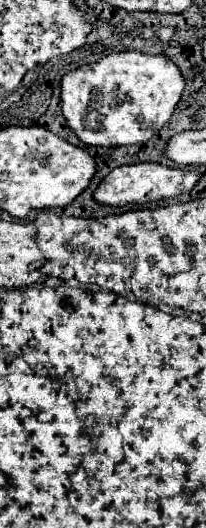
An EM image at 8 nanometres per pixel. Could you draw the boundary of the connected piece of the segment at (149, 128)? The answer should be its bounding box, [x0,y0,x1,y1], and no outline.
[61,51,185,147]

